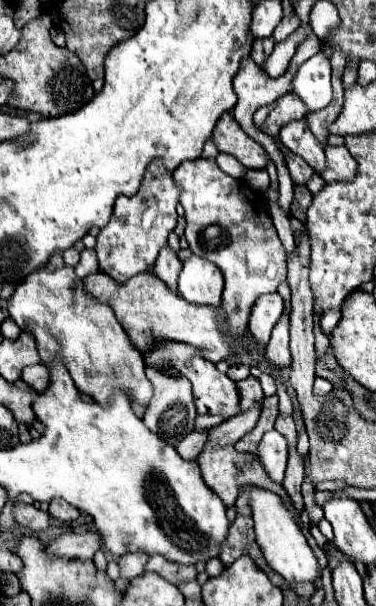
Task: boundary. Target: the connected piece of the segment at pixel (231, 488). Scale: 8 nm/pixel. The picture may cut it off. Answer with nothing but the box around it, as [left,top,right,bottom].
[197,446,290,508]

